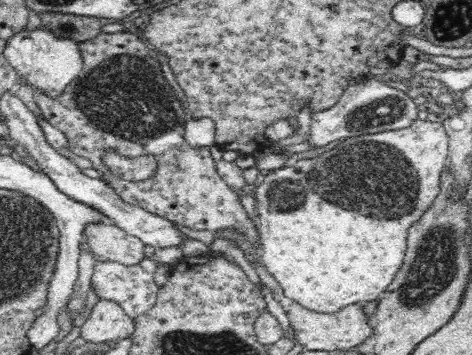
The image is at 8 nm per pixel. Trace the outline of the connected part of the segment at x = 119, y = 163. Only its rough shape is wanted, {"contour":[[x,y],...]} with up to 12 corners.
{"contour":[[108,151],[112,173],[132,182],[149,179],[156,169],[150,155],[126,159]]}

